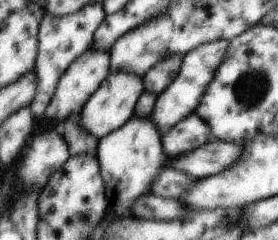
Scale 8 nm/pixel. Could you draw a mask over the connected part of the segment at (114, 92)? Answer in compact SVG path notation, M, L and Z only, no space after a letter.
M117 70L111 72L107 76L107 80L101 84L99 90L91 96L85 108L79 114L79 122L93 136L99 140L108 134L113 133L113 130L121 128L135 112L135 106L141 98L141 94L145 92L145 78L139 74L133 74L131 70Z

